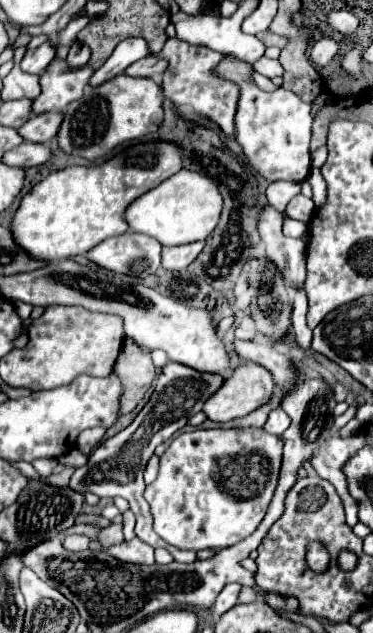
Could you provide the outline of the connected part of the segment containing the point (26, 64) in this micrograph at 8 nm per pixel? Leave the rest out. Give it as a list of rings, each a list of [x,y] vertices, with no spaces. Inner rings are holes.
[[[49,43],[39,45],[35,51],[27,51],[19,63],[21,71],[25,73],[35,73],[39,75],[41,71],[45,71],[45,67],[51,63],[51,59],[55,57],[55,49]]]

